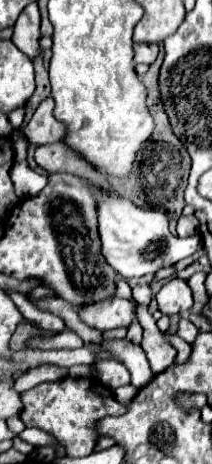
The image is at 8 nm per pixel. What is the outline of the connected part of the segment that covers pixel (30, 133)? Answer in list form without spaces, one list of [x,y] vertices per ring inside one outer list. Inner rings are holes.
[[[50,96],[40,102],[32,120],[20,130],[30,144],[60,142],[68,134],[68,128],[64,128],[64,124],[60,124],[60,120],[54,116],[54,100]]]

